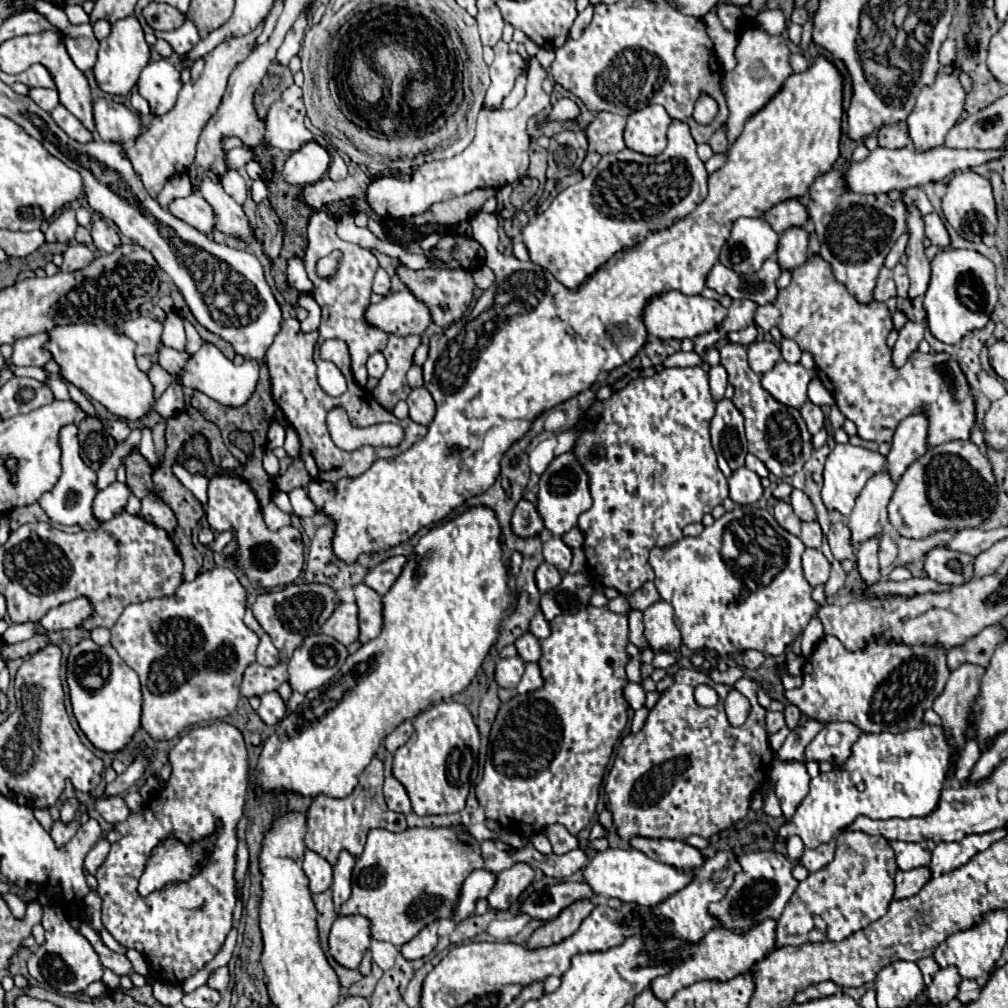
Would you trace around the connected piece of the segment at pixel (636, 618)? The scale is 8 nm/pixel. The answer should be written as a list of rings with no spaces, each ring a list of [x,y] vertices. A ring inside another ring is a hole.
[[[629,611],[629,641],[639,651],[645,651],[649,647],[645,637],[643,637],[643,615],[641,615],[641,611]]]

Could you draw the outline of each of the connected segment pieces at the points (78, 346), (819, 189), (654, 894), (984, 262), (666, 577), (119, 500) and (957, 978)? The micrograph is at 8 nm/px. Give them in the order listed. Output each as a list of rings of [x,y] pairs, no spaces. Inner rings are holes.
[[[73,323],[73,325],[55,325],[47,331],[49,341],[43,349],[59,365],[61,377],[85,395],[105,405],[111,413],[121,419],[137,421],[153,407],[153,385],[149,377],[137,367],[135,361],[135,343],[119,333],[115,327],[97,327],[91,323]]]
[[[843,163],[843,165],[833,167],[829,173],[819,175],[809,189],[811,199],[809,199],[807,209],[809,209],[809,217],[815,225],[815,233],[821,241],[821,253],[819,255],[831,265],[835,279],[839,283],[843,283],[847,287],[847,291],[859,303],[867,305],[873,301],[873,289],[875,289],[875,283],[879,277],[879,269],[883,267],[883,261],[885,261],[889,249],[893,247],[897,237],[907,231],[907,207],[903,201],[893,201],[887,195],[861,195],[861,193],[849,191],[847,181],[845,181],[847,169],[849,169],[849,163]]]
[[[607,849],[591,855],[589,863],[583,867],[583,879],[593,889],[595,895],[617,897],[623,903],[657,905],[659,901],[667,899],[671,893],[683,889],[683,885],[691,881],[691,875],[671,865],[649,859],[645,853],[637,849]]]
[[[941,249],[933,259],[931,259],[931,281],[929,281],[929,289],[925,293],[925,301],[923,301],[925,309],[927,309],[927,325],[929,331],[943,343],[959,343],[961,337],[967,331],[973,329],[981,329],[983,325],[987,325],[991,311],[997,305],[997,287],[995,287],[995,265],[983,257],[977,251],[971,249]]]
[[[737,505],[731,513],[725,513],[711,527],[705,527],[701,535],[683,537],[681,541],[663,549],[653,547],[649,553],[649,565],[655,571],[655,587],[661,599],[673,605],[675,625],[689,649],[713,649],[719,655],[757,649],[767,655],[781,655],[817,613],[817,603],[811,599],[813,587],[805,581],[801,569],[803,551],[805,545],[801,543],[801,539],[779,527],[769,511],[763,511],[755,505]],[[727,529],[735,533],[735,543],[741,551],[735,561],[721,555],[721,539]]]
[[[111,483],[107,489],[99,491],[93,501],[93,515],[99,523],[107,523],[115,515],[119,515],[125,509],[127,497],[131,495],[129,487],[125,483]]]
[[[955,965],[939,969],[933,977],[933,983],[927,987],[927,999],[933,1005],[945,1005],[957,995],[959,985],[961,985],[961,975]]]

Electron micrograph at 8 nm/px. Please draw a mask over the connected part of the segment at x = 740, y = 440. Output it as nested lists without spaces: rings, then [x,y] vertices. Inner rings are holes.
[[[727,397],[717,401],[717,411],[711,419],[711,443],[717,453],[719,469],[725,473],[725,477],[743,467],[747,455],[743,415]]]

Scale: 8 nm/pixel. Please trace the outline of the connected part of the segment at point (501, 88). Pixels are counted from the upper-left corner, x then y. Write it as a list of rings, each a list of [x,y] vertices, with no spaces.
[[[499,41],[493,51],[495,61],[489,65],[491,85],[485,95],[485,107],[499,107],[503,97],[513,89],[515,79],[527,71],[527,59],[517,51],[509,51],[505,41]]]

